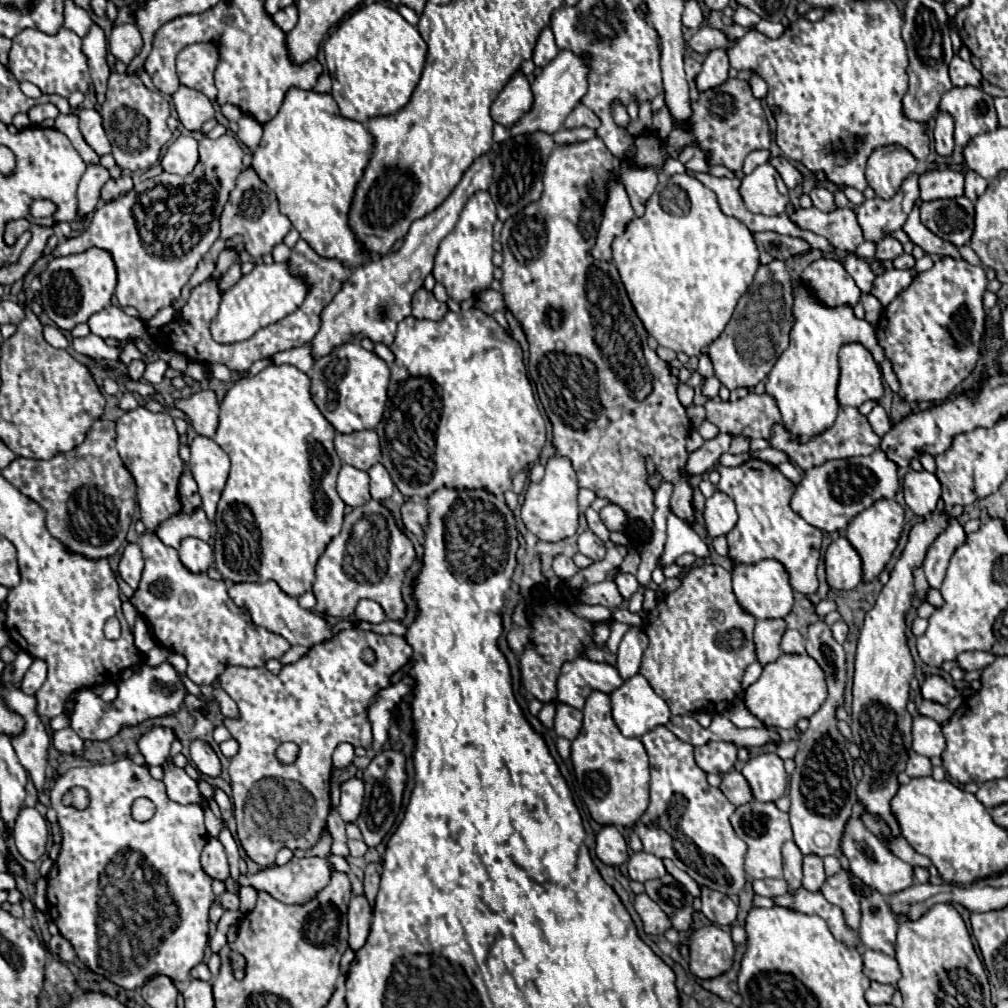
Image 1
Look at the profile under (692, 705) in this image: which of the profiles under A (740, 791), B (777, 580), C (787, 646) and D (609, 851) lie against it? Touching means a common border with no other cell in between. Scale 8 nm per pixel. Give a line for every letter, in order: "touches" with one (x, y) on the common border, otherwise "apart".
A: apart
B: touches (738, 600)
C: apart
D: apart

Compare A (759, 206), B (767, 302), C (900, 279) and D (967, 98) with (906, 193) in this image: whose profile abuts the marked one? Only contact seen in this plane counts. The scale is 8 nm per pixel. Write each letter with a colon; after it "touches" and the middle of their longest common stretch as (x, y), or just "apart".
A: apart
B: apart
C: apart
D: apart

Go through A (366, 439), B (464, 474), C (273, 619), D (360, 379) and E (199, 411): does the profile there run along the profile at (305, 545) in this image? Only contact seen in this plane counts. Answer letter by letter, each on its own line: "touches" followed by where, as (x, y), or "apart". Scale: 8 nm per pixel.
A: touches (335, 449)
B: apart
C: touches (264, 582)
D: touches (318, 407)
E: touches (218, 420)

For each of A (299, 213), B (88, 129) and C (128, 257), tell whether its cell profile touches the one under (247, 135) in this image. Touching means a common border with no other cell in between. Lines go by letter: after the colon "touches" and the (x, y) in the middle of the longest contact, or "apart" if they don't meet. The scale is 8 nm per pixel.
A: touches (260, 138)
B: apart
C: touches (239, 141)

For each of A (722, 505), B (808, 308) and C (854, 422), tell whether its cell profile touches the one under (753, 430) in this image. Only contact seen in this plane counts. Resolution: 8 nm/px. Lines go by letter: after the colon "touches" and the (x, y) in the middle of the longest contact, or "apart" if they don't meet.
A: apart
B: touches (776, 403)
C: touches (772, 428)

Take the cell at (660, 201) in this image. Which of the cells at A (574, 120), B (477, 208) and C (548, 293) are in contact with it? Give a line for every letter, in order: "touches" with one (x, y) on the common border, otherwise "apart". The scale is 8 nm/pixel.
A: apart
B: apart
C: touches (628, 297)

